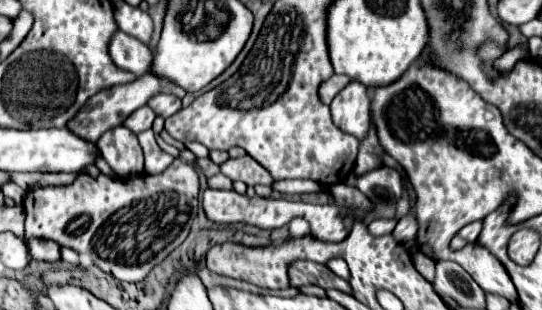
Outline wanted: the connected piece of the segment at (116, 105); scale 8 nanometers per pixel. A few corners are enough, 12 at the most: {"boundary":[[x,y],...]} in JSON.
{"boundary":[[162,75],[96,93],[68,123],[82,139],[96,141],[122,125],[150,97],[184,91]]}

